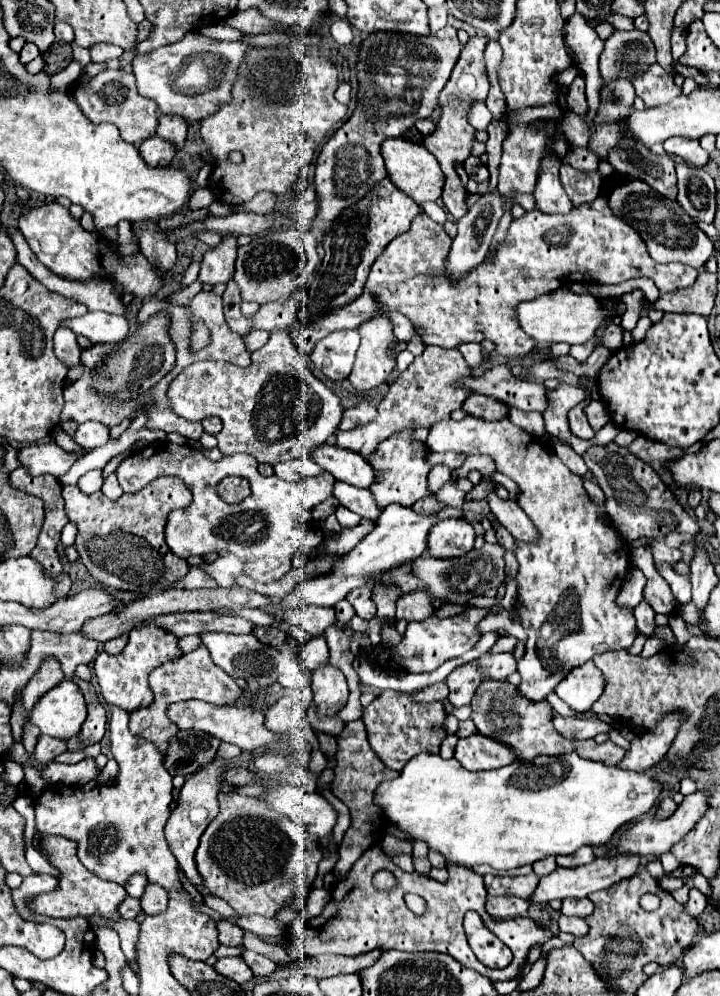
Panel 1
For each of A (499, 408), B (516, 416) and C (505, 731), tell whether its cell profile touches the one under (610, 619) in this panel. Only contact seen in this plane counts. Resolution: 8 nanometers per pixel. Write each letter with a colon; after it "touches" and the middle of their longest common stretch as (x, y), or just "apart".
A: touches (486, 419)
B: touches (522, 428)
C: touches (526, 698)

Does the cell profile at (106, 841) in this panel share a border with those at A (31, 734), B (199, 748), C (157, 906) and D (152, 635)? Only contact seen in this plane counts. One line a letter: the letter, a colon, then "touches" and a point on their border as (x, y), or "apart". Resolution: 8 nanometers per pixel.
A: apart
B: touches (165, 767)
C: touches (159, 886)
D: touches (120, 707)

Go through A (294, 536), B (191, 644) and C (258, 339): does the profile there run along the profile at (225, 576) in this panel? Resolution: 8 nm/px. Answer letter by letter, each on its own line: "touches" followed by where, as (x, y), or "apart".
A: touches (238, 557)
B: apart
C: apart

